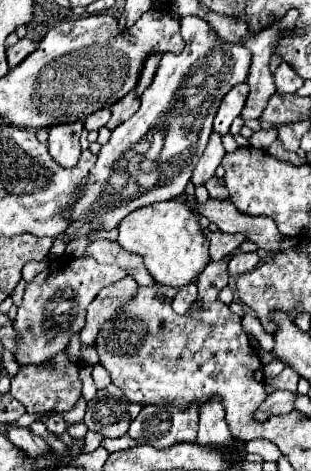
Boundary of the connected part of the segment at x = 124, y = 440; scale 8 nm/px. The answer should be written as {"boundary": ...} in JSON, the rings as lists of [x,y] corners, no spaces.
{"boundary":[[[125,434],[123,437],[114,439],[104,438],[101,444],[105,444],[105,448],[110,453],[137,446],[137,442],[133,441],[133,439],[131,439],[127,434]]]}

